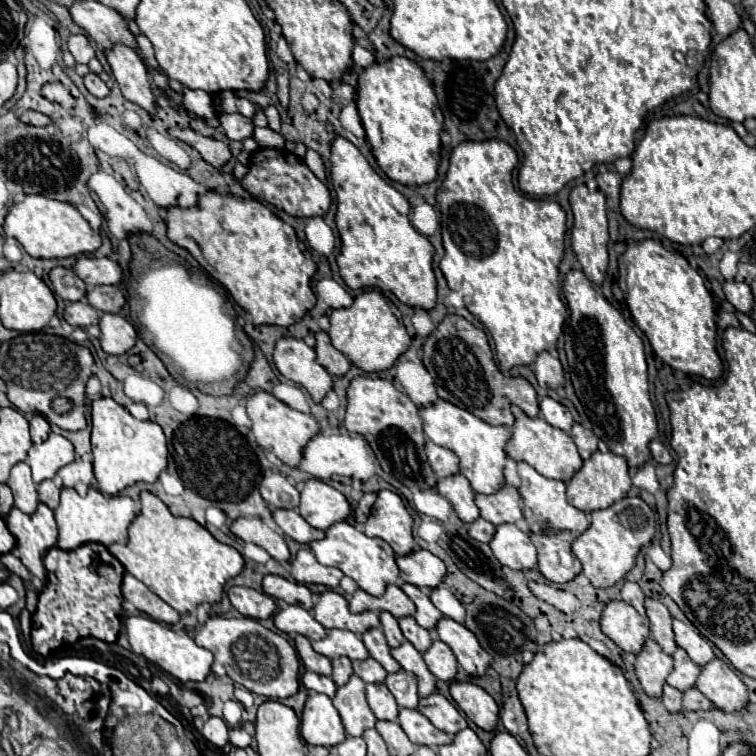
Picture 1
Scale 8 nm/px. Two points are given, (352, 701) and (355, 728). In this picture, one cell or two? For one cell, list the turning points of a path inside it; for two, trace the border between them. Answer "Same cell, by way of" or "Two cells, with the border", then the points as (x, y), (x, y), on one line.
Same cell, by way of (357, 724)

